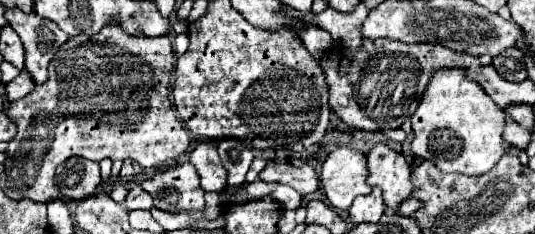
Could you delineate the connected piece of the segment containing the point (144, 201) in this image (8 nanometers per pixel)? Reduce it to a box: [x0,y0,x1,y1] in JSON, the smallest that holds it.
[124,184,152,210]

